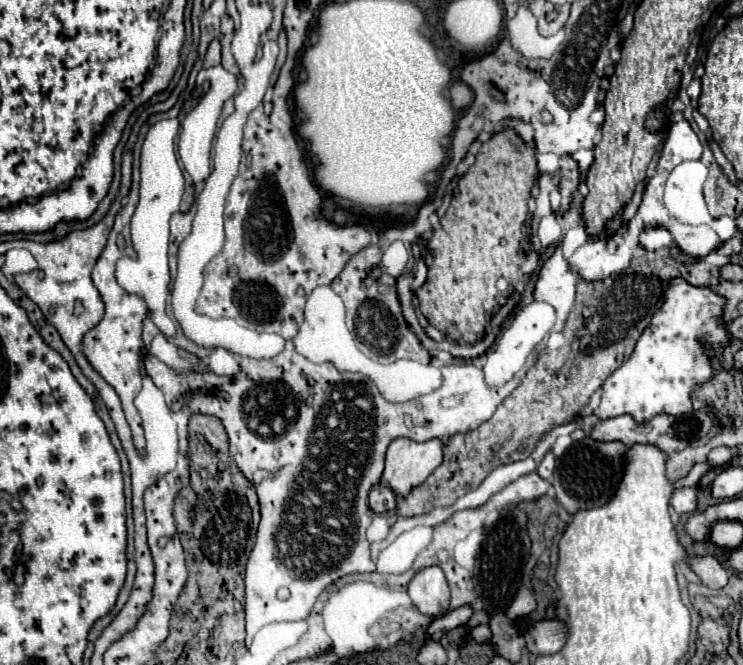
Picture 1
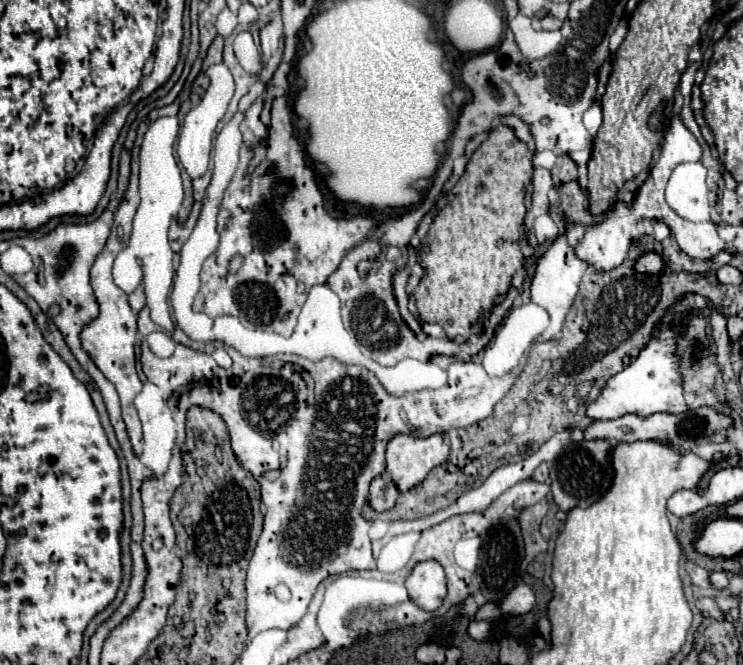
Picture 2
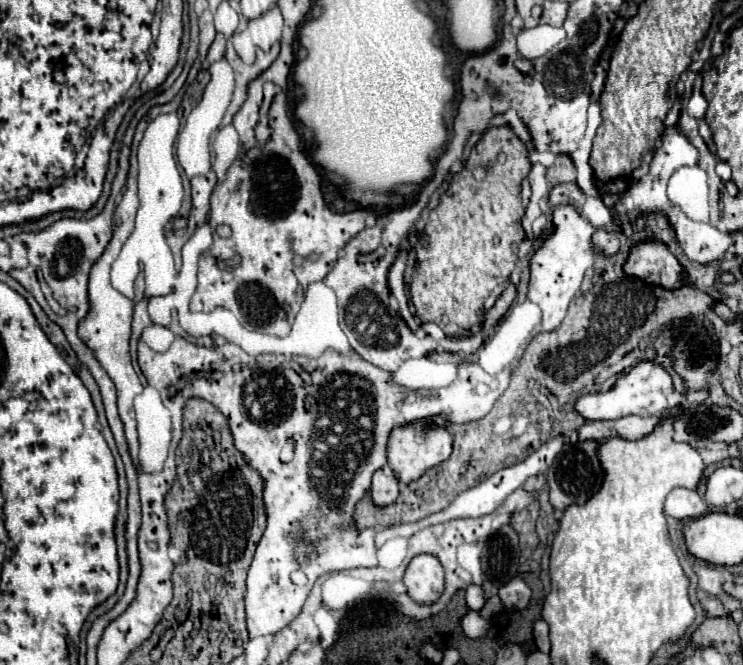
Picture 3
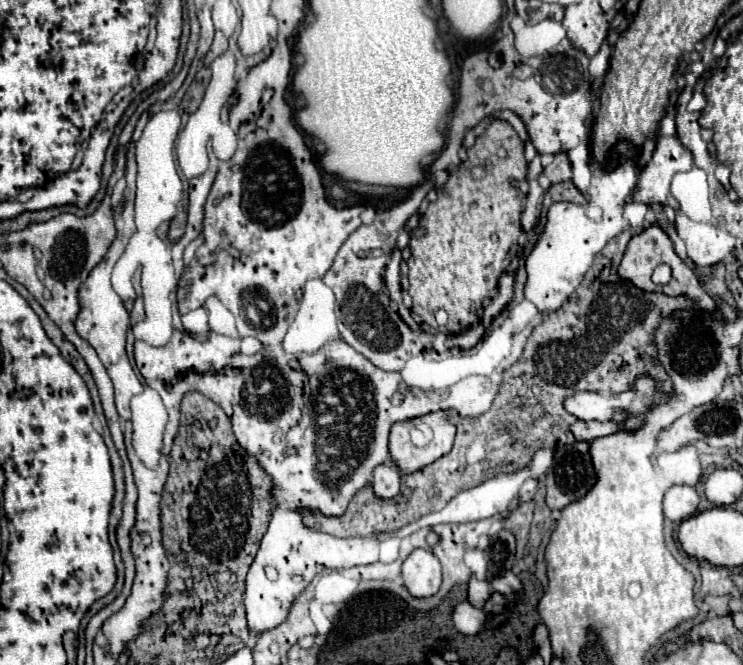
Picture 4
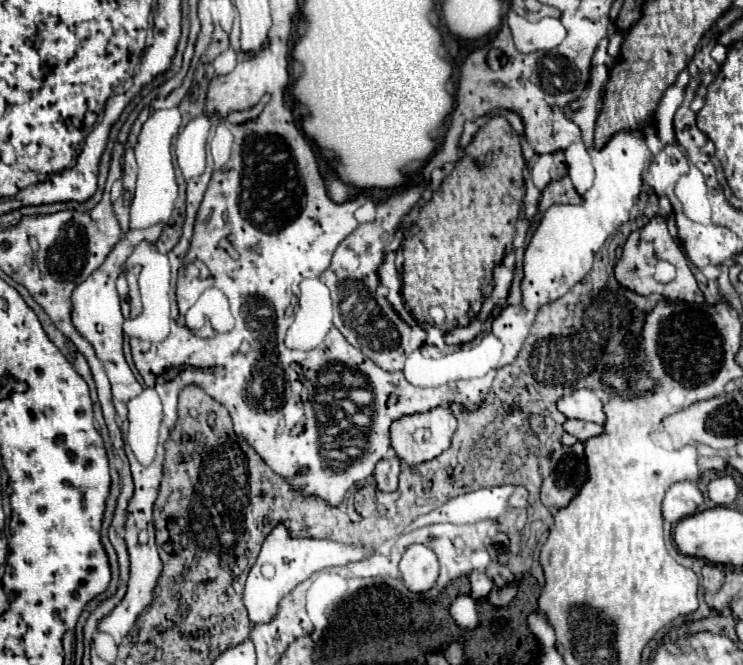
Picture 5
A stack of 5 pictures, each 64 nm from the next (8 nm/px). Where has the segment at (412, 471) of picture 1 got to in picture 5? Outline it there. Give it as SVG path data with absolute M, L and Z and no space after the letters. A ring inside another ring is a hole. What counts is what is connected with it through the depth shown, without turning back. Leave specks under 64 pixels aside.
M434 408L424 414L412 414L404 416L400 420L394 420L390 426L390 440L396 456L406 462L408 466L416 466L422 462L428 462L436 456L440 456L444 450L450 448L452 434L456 432L456 418L452 416L450 408Z

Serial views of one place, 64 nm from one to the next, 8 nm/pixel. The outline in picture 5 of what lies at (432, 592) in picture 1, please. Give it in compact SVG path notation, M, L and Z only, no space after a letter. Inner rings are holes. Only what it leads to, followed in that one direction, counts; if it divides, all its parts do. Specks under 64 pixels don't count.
M414 544L406 550L400 562L400 572L404 584L410 592L422 594L436 586L438 580L438 558L436 554L422 544Z

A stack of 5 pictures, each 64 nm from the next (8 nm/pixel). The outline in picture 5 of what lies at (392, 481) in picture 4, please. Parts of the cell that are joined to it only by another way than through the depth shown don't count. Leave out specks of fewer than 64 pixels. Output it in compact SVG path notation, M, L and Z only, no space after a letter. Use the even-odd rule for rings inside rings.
M396 456L390 460L380 460L374 470L378 490L380 492L394 492L398 488L398 474L400 474L400 460Z

